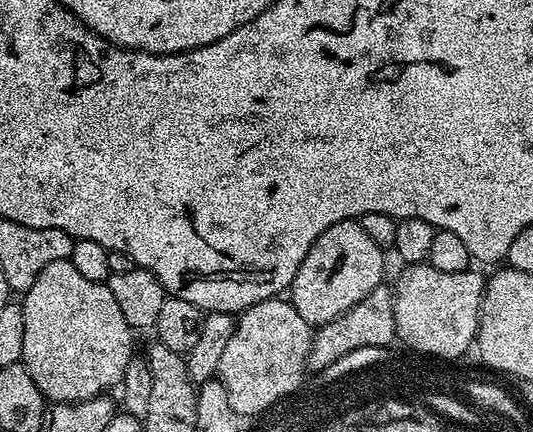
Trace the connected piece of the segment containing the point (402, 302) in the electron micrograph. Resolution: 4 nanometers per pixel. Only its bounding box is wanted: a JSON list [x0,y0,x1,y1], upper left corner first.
[392,264,486,357]

